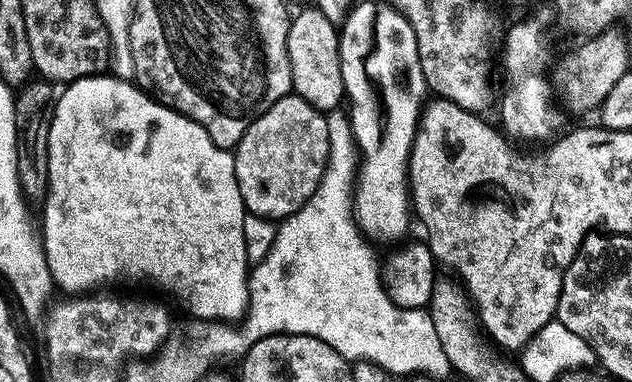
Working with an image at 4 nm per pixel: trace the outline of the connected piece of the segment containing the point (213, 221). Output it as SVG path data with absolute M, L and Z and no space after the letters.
M101 74L99 76L87 76L81 80L73 80L71 84L63 89L64 92L55 97L54 111L51 113L52 125L49 128L49 176L48 176L48 195L42 204L44 209L44 232L42 231L42 243L44 246L44 257L48 263L48 269L52 275L52 283L57 289L60 288L64 294L88 294L93 290L100 290L103 284L112 284L121 276L124 280L145 280L152 288L157 288L160 292L169 292L182 307L189 313L189 317L197 320L218 320L221 322L236 322L245 315L248 308L248 274L250 265L246 258L246 238L242 238L242 222L246 215L246 209L242 202L242 194L238 190L238 178L234 174L234 155L229 149L214 146L214 142L210 138L210 134L206 134L206 130L202 130L202 126L198 126L198 122L194 122L190 118L186 118L181 112L175 112L173 108L168 108L164 104L160 104L157 100L153 100L143 88L137 86L132 80L120 80L111 74Z

